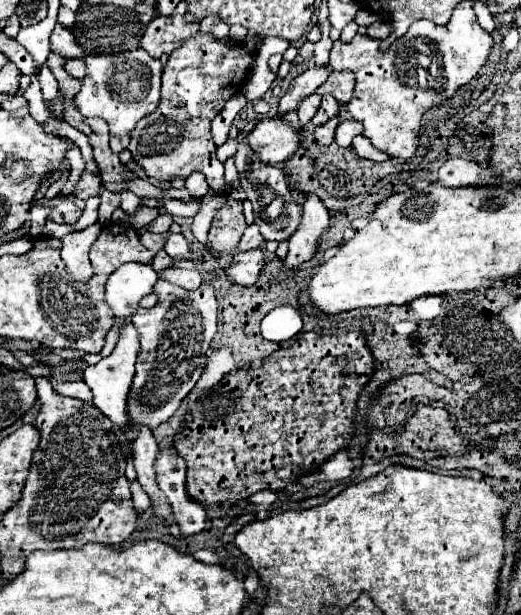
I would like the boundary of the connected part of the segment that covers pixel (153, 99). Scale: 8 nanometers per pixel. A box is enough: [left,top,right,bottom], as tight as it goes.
[51,25,163,135]

